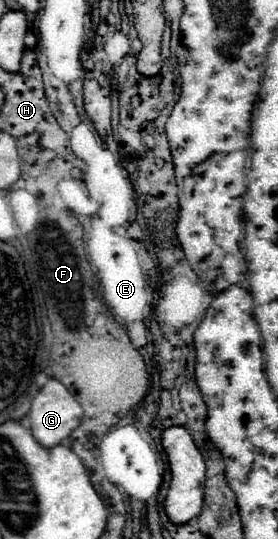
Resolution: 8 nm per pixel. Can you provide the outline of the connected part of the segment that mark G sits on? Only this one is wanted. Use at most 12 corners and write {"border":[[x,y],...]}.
{"border":[[51,377],[27,415],[33,437],[55,447],[79,425],[83,409]]}

